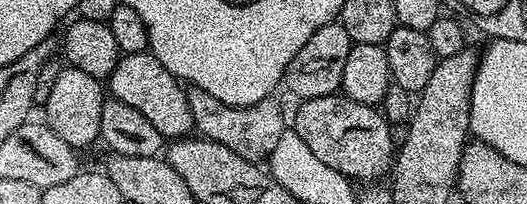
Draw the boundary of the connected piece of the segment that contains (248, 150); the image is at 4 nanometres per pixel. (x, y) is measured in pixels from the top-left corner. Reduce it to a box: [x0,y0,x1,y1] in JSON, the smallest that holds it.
[187,86,289,163]

